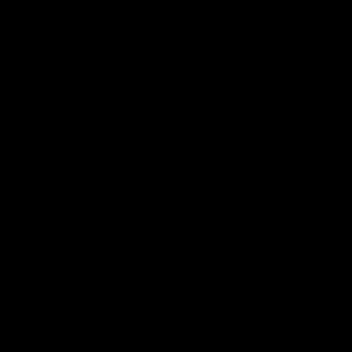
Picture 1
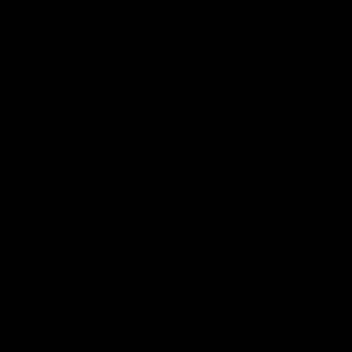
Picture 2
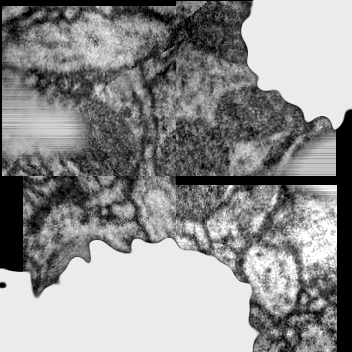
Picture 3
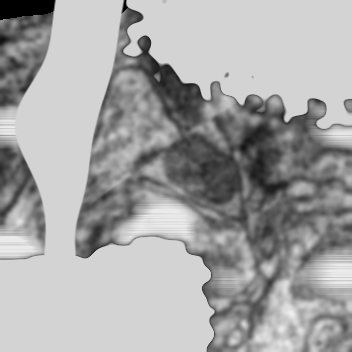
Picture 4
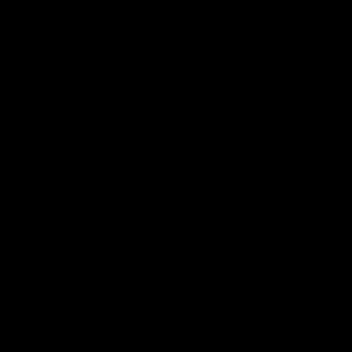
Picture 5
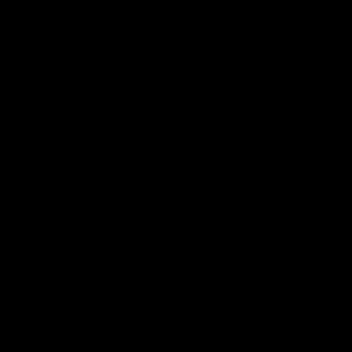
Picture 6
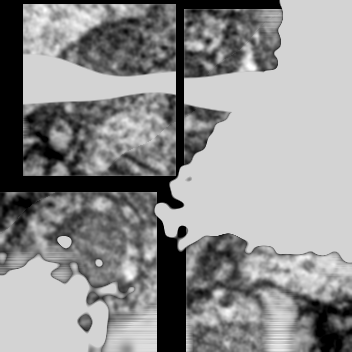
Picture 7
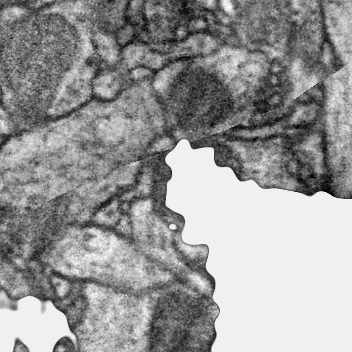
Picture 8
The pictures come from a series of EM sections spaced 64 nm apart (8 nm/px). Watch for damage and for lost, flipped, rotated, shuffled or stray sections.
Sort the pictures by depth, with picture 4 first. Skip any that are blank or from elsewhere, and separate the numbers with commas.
4, 7, 3, 8

